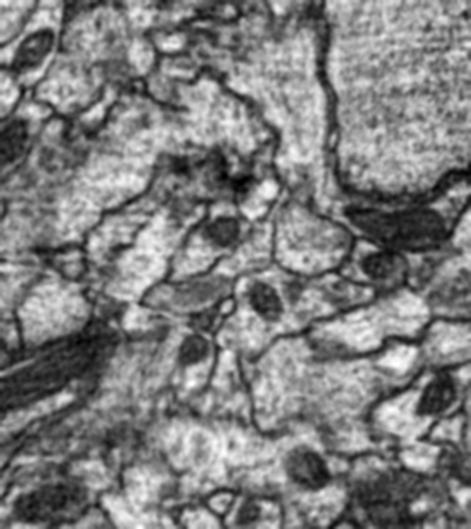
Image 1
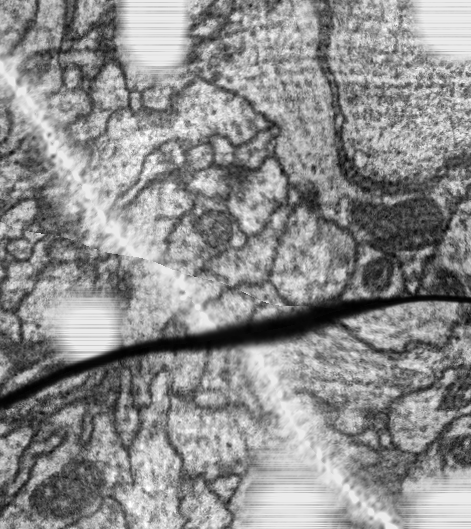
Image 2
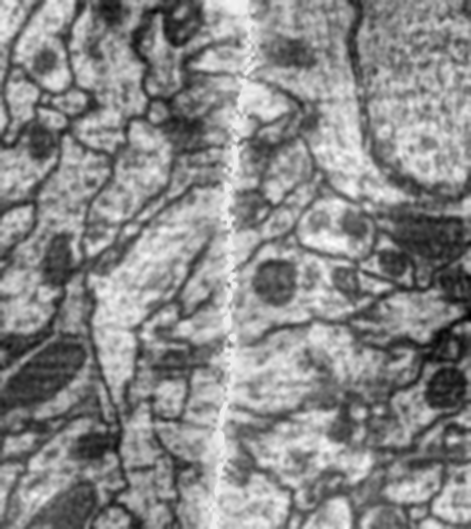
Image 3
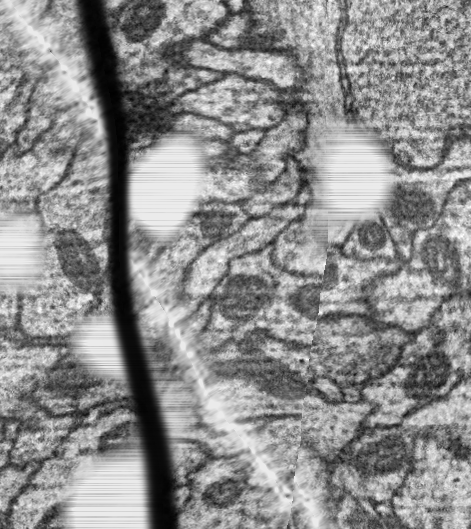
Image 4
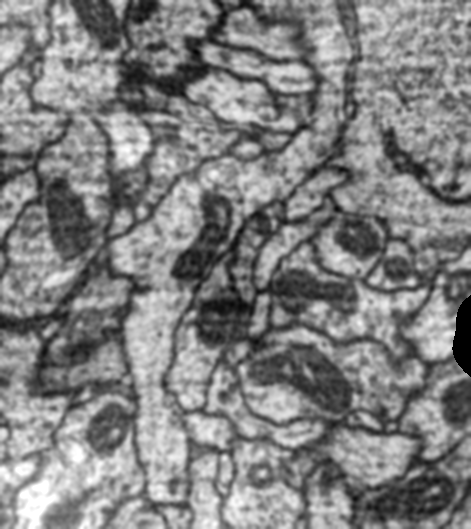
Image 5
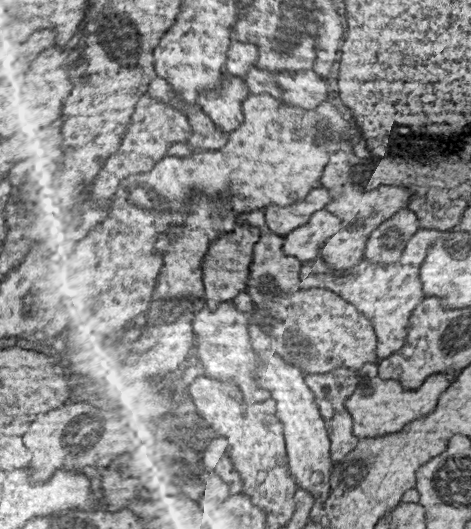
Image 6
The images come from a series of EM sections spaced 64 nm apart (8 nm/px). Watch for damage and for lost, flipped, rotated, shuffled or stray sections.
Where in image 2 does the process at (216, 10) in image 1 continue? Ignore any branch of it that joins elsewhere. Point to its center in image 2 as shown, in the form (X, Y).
(224, 5)

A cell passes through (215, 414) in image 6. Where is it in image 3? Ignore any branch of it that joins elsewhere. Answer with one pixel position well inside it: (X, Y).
(328, 361)

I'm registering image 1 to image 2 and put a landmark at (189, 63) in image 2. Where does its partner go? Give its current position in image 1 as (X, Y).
(195, 55)

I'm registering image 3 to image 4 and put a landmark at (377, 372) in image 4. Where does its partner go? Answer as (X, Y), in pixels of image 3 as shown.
(401, 381)

